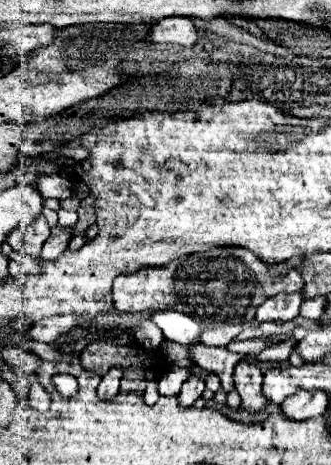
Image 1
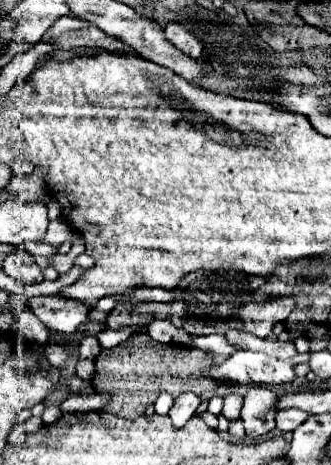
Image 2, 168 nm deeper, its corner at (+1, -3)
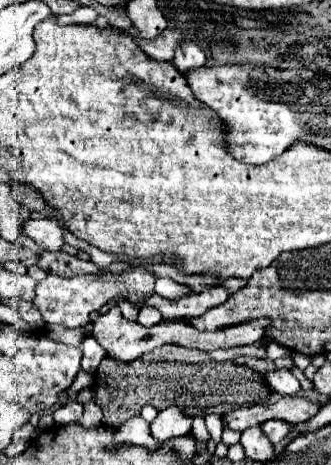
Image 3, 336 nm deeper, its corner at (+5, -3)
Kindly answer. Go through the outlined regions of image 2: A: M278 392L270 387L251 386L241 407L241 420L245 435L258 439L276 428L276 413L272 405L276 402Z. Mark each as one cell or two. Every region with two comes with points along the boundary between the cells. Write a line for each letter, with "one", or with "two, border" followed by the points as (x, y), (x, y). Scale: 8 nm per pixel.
A: one

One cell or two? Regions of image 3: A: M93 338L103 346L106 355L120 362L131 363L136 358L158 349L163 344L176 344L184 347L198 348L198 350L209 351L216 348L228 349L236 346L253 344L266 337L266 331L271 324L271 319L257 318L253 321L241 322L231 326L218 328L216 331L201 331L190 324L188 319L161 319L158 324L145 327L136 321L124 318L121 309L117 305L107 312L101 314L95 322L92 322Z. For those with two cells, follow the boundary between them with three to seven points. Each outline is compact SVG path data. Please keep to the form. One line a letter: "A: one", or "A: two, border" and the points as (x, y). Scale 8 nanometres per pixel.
A: one

